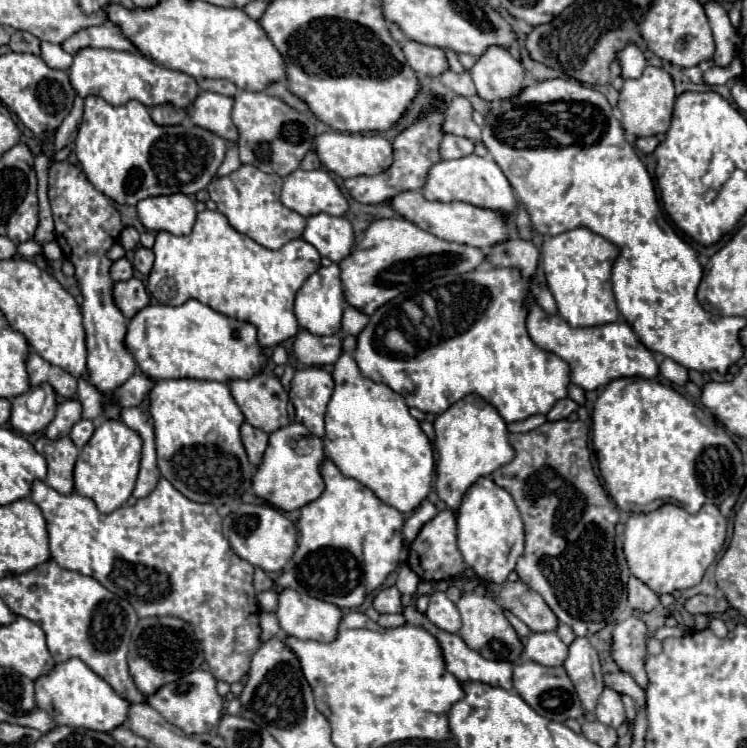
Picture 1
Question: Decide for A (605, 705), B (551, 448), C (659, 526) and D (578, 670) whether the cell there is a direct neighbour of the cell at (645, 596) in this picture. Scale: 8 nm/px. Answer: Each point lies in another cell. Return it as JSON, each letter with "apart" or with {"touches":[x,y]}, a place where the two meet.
{"A":"apart","B":{"touches":[627,592]},"C":{"touches":[645,584]},"D":"apart"}

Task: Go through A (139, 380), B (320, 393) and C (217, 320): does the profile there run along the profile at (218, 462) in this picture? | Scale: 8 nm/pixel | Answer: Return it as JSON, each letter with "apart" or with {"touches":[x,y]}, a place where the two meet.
{"A":{"touches":[150,390]},"B":"apart","C":{"touches":[192,378]}}

